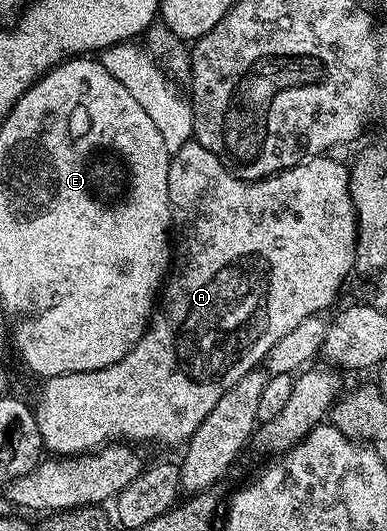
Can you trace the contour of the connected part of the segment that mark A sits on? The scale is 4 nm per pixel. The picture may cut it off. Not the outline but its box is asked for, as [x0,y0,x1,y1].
[33,140,356,457]

